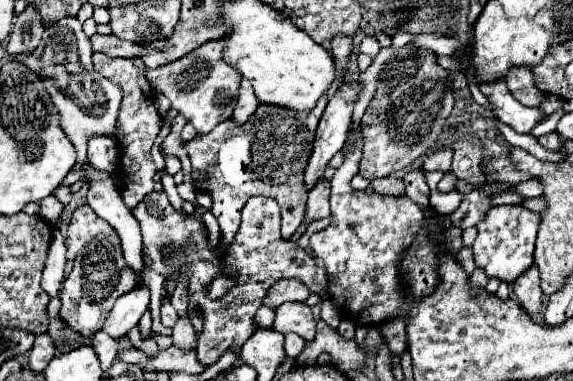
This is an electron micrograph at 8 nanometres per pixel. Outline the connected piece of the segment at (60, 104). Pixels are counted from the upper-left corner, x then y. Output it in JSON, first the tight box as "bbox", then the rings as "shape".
{"bbox":[48,89,118,167],"shape":[[[48,89],[48,91],[52,95],[54,107],[58,107],[60,115],[62,115],[62,129],[75,147],[77,162],[82,165],[88,163],[88,167],[92,167],[87,159],[88,139],[94,135],[94,131],[98,135],[116,137],[118,117],[88,115],[82,107],[76,105],[76,101],[72,97],[64,95],[64,91],[60,91],[60,89]]]}

